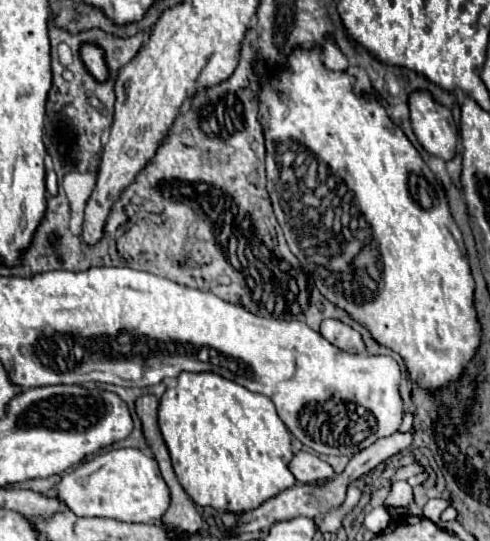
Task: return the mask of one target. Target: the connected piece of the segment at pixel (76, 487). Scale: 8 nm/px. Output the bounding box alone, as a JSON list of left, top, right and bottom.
[56,449,170,523]

